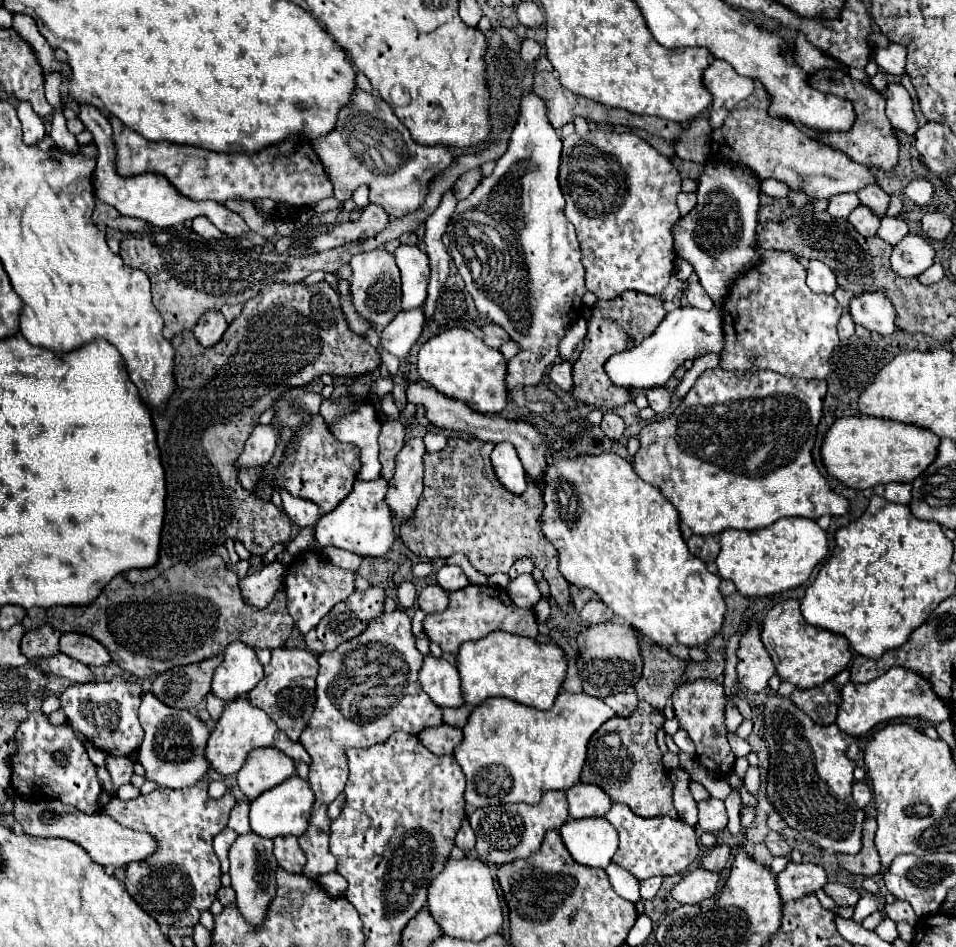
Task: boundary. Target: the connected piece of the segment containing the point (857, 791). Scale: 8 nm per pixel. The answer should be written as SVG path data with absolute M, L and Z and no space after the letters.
M855 782L853 784L853 800L859 808L865 808L871 802L871 790L865 782Z

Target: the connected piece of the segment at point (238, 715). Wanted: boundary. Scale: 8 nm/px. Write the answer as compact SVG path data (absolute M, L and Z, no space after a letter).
M239 698L239 702L229 702L225 706L223 716L219 718L219 722L215 724L215 728L209 736L205 756L207 756L209 766L215 772L219 772L223 776L231 776L241 770L241 766L245 764L251 750L265 748L265 746L281 750L283 754L293 758L293 762L311 764L311 756L307 754L307 750L301 744L291 742L281 730L277 730L275 722L271 722L271 718L267 718L267 714L263 714L263 710L255 710L255 706L251 706L251 702L247 702L245 698Z

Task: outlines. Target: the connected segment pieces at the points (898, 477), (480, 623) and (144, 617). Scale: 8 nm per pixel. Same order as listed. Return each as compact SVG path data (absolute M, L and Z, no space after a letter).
M851 416L835 420L827 430L821 444L821 460L829 476L849 488L867 490L887 482L913 482L935 460L937 446L939 438L917 426L871 416Z
M469 584L463 590L449 594L449 608L443 614L425 616L423 620L423 632L427 638L441 646L443 652L457 654L459 646L467 640L479 640L495 630L517 634L517 636L537 636L537 620L531 610L517 608L511 600L505 600L497 588Z
M209 558L209 560L201 560L197 564L175 564L173 568L165 570L157 580L147 582L147 584L129 584L125 580L125 574L117 576L107 590L103 590L103 594L85 608L31 608L27 610L27 616L21 622L27 630L35 630L39 626L51 624L55 630L59 632L79 632L79 634L87 634L91 638L95 638L97 642L101 642L113 662L131 672L137 678L155 678L159 674L163 674L163 670L171 670L175 666L187 666L187 664L197 664L203 662L207 658L213 658L217 654L221 654L231 642L245 642L247 646L259 650L259 648L283 648L291 628L293 628L293 618L287 612L287 604L285 604L285 592L281 592L279 596L273 598L271 606L267 606L267 610L251 610L251 606L243 604L243 600L239 598L239 578L233 570L229 570L225 566L225 562L221 562L219 558Z

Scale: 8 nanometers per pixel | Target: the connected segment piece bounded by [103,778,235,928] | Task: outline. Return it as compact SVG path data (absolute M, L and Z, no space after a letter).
M205 778L195 782L193 786L181 788L181 790L169 790L169 788L157 788L151 794L137 796L135 800L119 800L111 798L109 804L103 808L107 816L117 820L119 824L149 832L157 840L157 850L145 858L143 862L127 864L125 868L125 888L131 894L131 898L161 926L195 926L199 922L199 914L209 910L211 904L217 900L217 890L221 888L221 870L219 870L219 858L213 852L213 838L227 826L229 812L235 806L235 796L227 792L219 800L211 800L207 796L207 784Z

